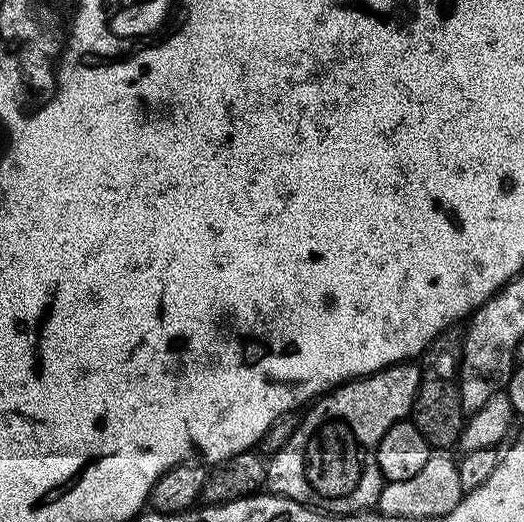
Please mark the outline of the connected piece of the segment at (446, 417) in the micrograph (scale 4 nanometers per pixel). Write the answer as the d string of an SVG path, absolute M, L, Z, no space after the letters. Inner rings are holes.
M446 330L441 332L430 342L420 361L421 381L417 397L413 403L411 419L419 434L427 438L430 449L449 450L461 438L463 427L463 413L461 399L457 393L456 379L461 366L461 345L463 336L460 331ZM425 360L425 361L424 361Z

